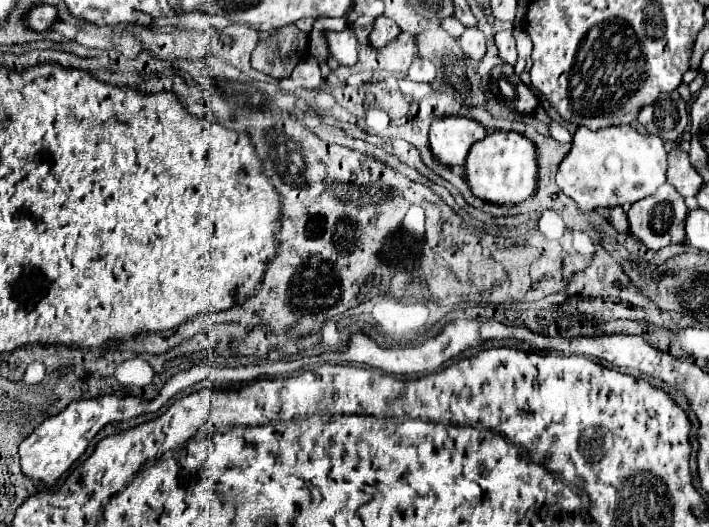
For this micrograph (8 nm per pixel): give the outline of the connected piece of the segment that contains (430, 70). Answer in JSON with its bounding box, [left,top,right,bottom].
[408,60,436,82]

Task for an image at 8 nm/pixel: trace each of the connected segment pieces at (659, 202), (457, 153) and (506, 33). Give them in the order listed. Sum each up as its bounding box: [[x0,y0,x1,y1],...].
[[626,184,688,250],[430,116,486,166],[496,30,516,64]]

